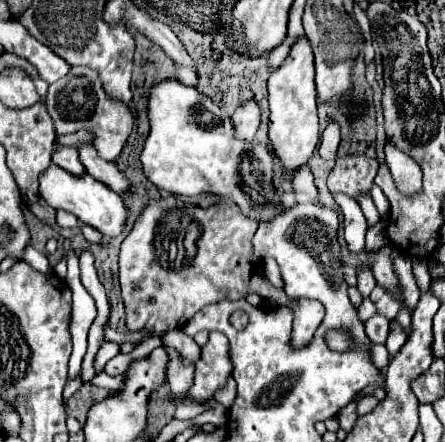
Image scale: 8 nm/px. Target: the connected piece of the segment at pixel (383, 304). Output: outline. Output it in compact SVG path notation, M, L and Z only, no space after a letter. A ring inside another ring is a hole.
M375 288L373 292L371 292L371 296L369 296L371 300L373 300L373 304L375 304L375 308L377 308L377 312L379 314L383 314L385 318L389 318L389 320L393 320L395 316L397 316L397 312L399 312L399 308L401 308L401 304L397 302L397 300L393 300L383 288Z

